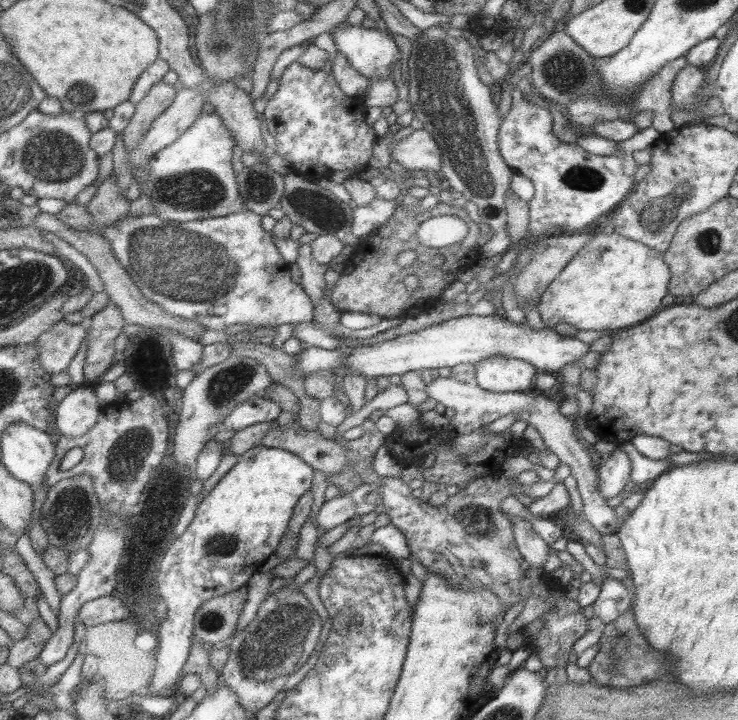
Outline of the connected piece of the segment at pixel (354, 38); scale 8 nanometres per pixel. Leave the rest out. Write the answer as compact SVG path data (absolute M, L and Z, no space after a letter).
M349 26L345 27L345 29L331 30L330 35L337 53L345 56L347 64L358 75L368 78L370 82L375 82L386 76L393 78L389 67L399 61L400 54L397 44L393 42L391 35L387 34L385 30Z

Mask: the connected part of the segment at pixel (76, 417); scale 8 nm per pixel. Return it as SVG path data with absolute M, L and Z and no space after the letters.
M85 383L72 388L56 404L55 428L64 437L78 437L86 433L100 413L94 385Z

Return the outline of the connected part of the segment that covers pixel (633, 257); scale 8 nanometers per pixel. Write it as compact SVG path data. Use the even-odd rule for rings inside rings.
M615 231L609 235L597 232L589 233L588 240L569 260L561 273L547 285L547 288L538 296L537 308L540 319L545 327L567 323L577 330L604 330L612 328L625 329L642 323L653 316L660 308L659 302L666 295L666 286L669 282L669 268L663 262L662 253L629 240Z

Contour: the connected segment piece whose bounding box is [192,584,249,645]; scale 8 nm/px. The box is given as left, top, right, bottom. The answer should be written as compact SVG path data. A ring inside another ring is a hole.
M243 585L238 590L207 600L195 612L192 632L202 642L217 644L228 642L234 634L236 622L246 602L249 587Z

